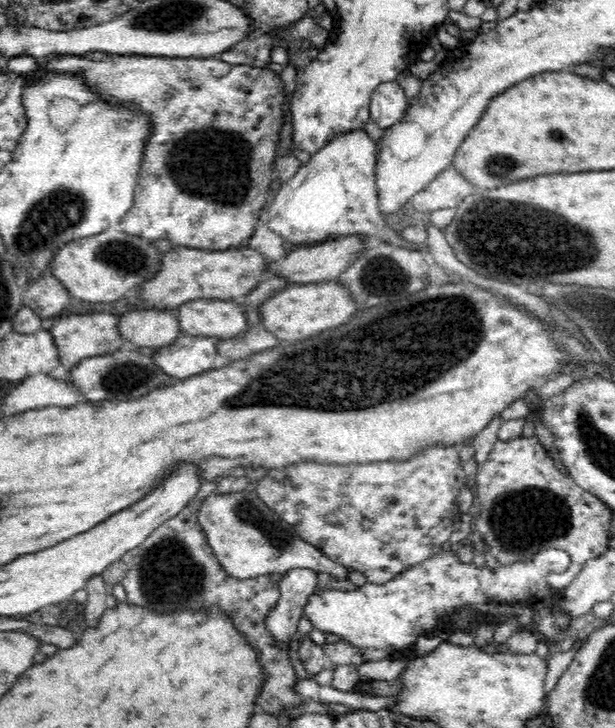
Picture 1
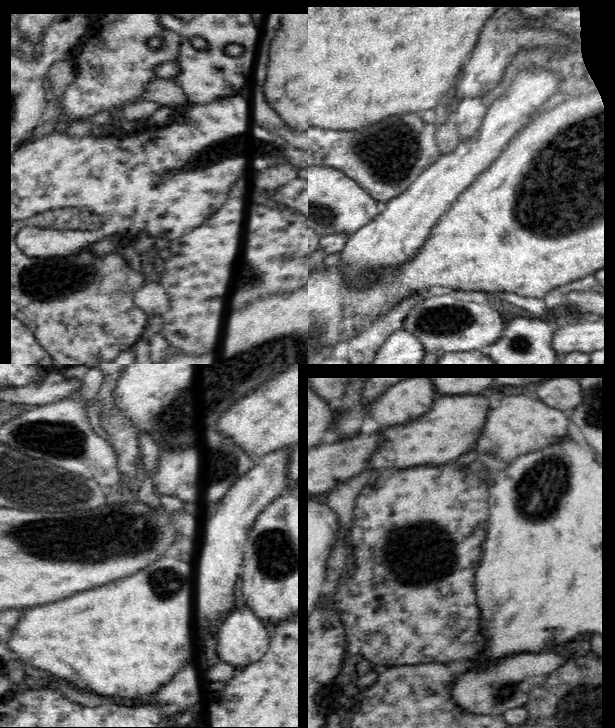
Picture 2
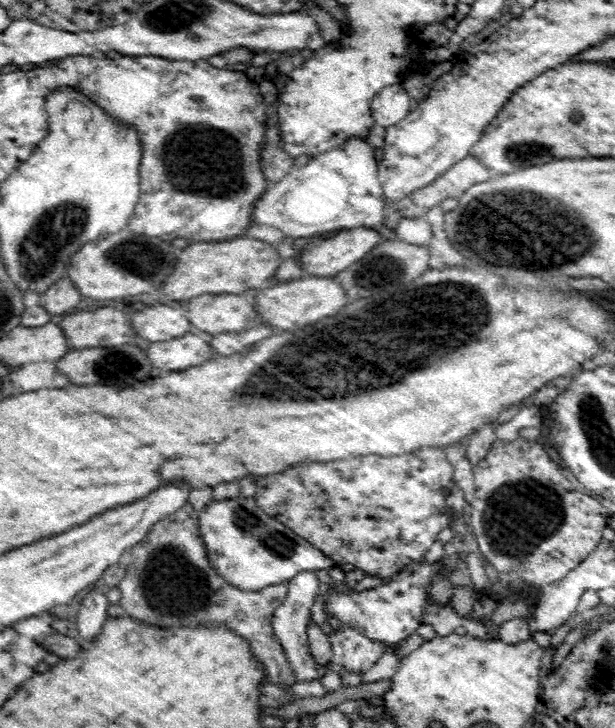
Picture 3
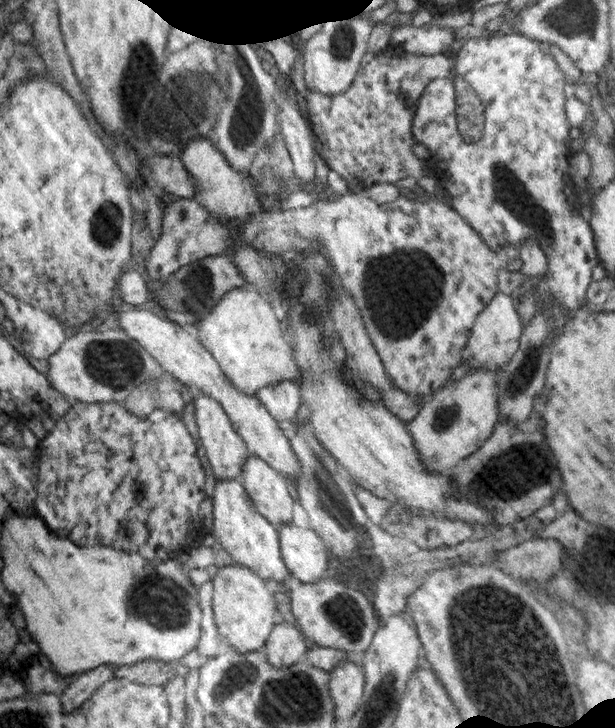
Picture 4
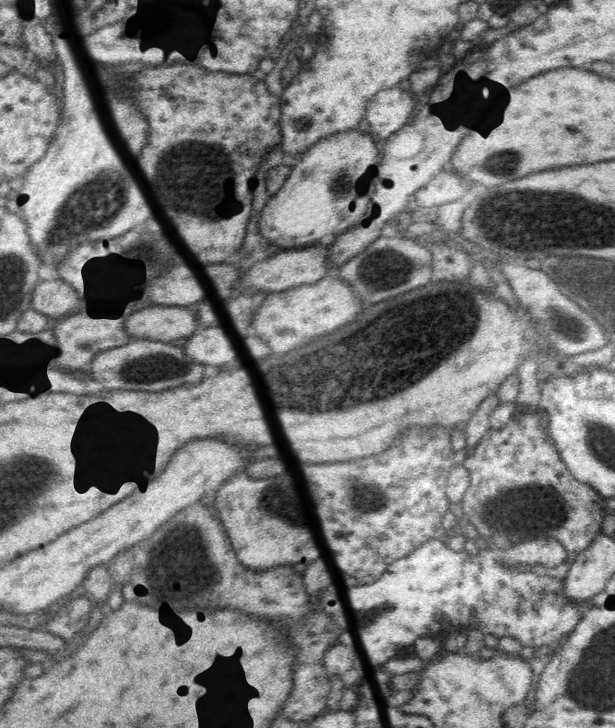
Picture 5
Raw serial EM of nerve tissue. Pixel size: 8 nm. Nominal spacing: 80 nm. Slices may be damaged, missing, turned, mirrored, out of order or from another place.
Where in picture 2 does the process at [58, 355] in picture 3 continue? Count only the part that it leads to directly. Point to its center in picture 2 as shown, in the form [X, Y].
[584, 338]

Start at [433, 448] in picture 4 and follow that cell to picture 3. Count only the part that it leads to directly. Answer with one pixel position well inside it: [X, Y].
[251, 551]

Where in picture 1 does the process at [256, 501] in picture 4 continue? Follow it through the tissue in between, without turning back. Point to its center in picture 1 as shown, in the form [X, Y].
[222, 319]

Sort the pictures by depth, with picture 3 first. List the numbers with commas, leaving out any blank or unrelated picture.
3, 1, 5, 2, 4

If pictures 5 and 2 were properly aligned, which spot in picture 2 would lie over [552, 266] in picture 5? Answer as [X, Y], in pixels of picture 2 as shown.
[86, 492]

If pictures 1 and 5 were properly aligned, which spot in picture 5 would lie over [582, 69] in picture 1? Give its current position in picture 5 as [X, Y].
[602, 64]

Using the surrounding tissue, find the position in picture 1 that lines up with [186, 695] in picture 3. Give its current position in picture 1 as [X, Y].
[178, 685]

